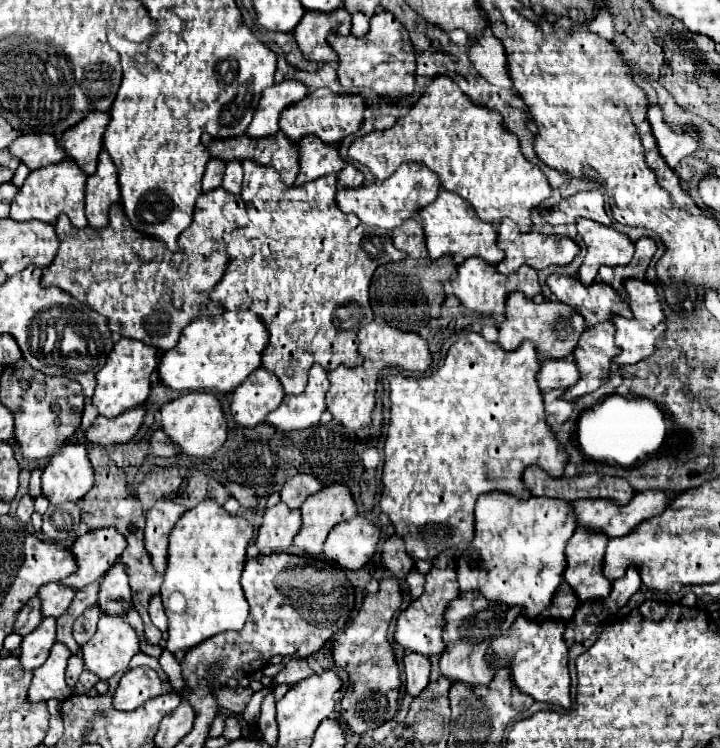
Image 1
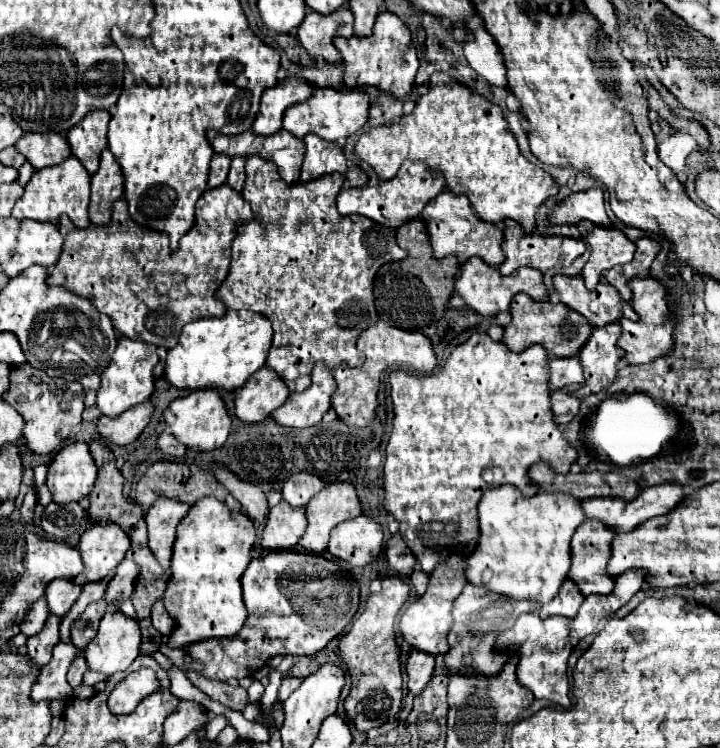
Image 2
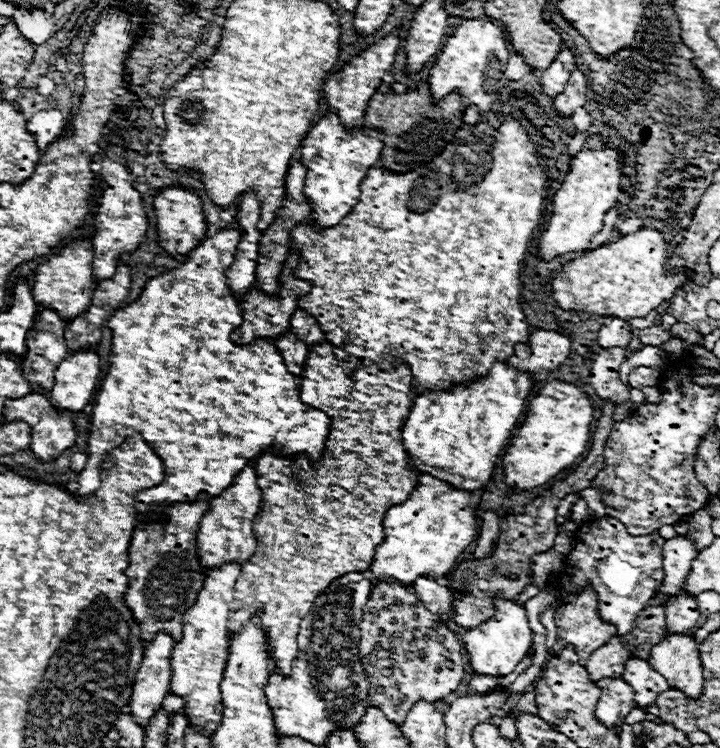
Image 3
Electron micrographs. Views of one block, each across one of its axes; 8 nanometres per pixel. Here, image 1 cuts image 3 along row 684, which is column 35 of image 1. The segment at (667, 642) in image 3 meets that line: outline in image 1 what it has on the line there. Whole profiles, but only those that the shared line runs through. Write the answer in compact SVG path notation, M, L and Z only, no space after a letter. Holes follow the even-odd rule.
M56 642L48 660L34 670L34 678L28 690L28 702L46 702L46 700L66 700L72 696L72 688L64 680L66 664L72 652L68 646Z

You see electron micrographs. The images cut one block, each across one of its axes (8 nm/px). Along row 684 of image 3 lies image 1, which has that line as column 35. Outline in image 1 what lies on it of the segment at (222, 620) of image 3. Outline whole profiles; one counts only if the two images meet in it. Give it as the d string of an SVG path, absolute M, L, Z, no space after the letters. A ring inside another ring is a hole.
M66 158L60 164L52 164L48 168L30 172L20 194L12 202L10 218L12 220L40 220L40 222L54 224L60 214L66 214L76 228L88 226L88 220L84 216L86 178L88 176L84 174L84 170L80 170L80 166L72 158Z

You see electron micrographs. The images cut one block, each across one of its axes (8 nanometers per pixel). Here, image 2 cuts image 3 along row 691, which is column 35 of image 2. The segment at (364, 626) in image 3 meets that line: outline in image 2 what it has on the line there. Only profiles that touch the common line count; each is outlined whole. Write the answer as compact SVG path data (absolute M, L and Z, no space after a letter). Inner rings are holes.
M28 364L14 366L10 370L10 388L2 394L2 400L10 404L24 418L26 448L32 454L52 454L64 440L70 438L72 430L82 422L84 390L80 382L68 382L64 378L50 378L46 372L36 370Z

